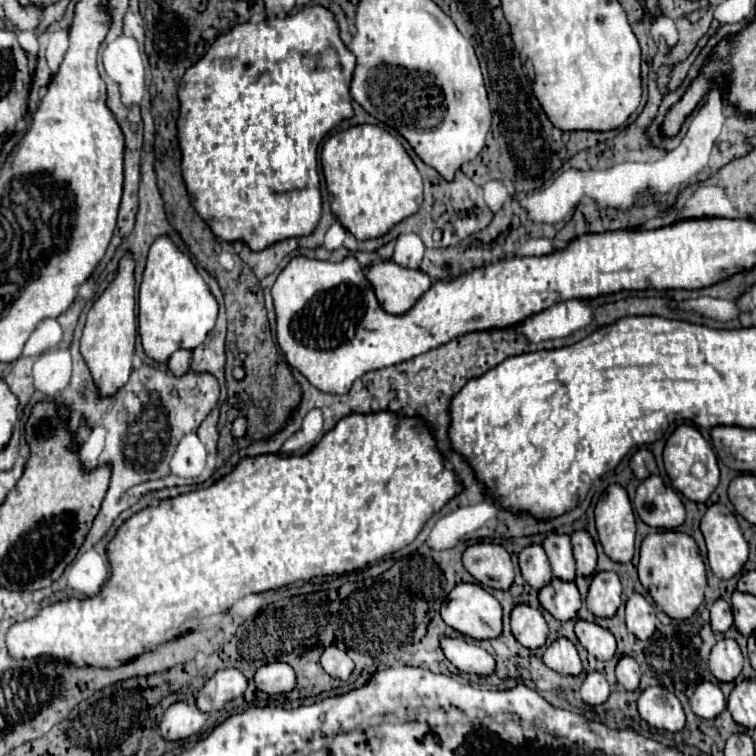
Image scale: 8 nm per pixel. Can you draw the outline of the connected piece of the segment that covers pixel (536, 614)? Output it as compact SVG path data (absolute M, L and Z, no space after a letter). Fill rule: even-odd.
M518 605L512 611L512 635L528 649L544 647L548 639L548 625L538 609L528 605Z

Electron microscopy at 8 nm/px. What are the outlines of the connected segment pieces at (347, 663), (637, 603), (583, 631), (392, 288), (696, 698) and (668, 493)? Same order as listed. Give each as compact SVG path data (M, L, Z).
M328 647L328 649L322 653L320 665L324 667L324 671L326 671L330 677L342 679L342 681L346 681L346 679L352 675L352 671L354 671L354 661L352 661L344 651L340 651L340 649L336 649L336 647Z
M638 593L630 595L626 601L626 625L628 631L638 639L650 639L656 631L656 613L654 607Z
M578 621L576 623L576 637L582 643L582 647L600 661L608 661L616 655L614 635L596 623Z
M380 261L380 263L374 263L372 267L368 267L366 277L370 279L370 283L372 283L372 279L374 279L374 291L376 291L378 303L382 305L382 309L384 309L386 313L392 313L392 315L404 315L404 313L408 313L408 311L414 307L414 303L416 303L416 301L430 289L430 285L432 285L430 277L428 277L424 271L418 271L418 269L406 269L406 267L402 267L402 265L392 263L392 261Z
M700 683L690 699L692 711L702 719L714 719L726 709L726 699L718 685L714 683Z
M650 475L638 485L634 509L646 525L656 529L676 529L686 515L680 497L672 487L664 485L660 475Z

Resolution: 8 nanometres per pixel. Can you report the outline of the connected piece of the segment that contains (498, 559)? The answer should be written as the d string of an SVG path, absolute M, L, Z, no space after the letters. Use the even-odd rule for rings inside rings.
M472 545L466 549L462 559L470 575L486 587L508 589L514 583L512 559L500 545Z

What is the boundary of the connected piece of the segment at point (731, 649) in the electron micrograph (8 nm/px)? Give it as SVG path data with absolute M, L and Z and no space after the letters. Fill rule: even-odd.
M720 639L710 653L710 671L718 681L734 681L742 671L742 653L734 639Z

